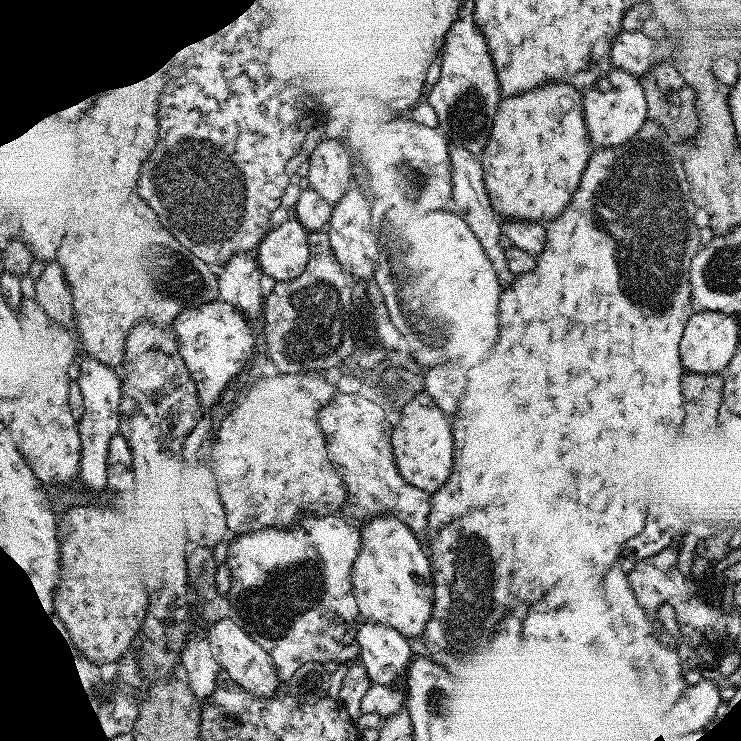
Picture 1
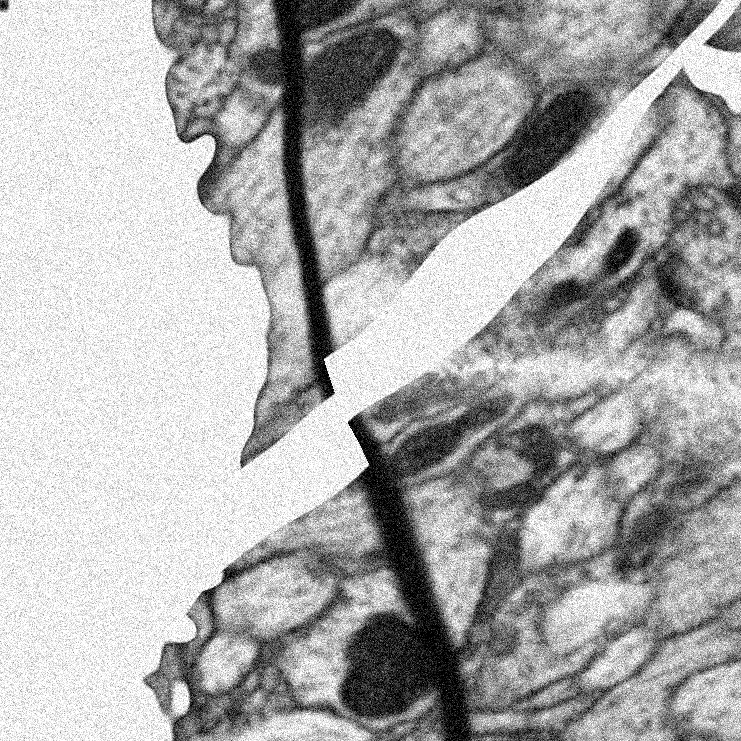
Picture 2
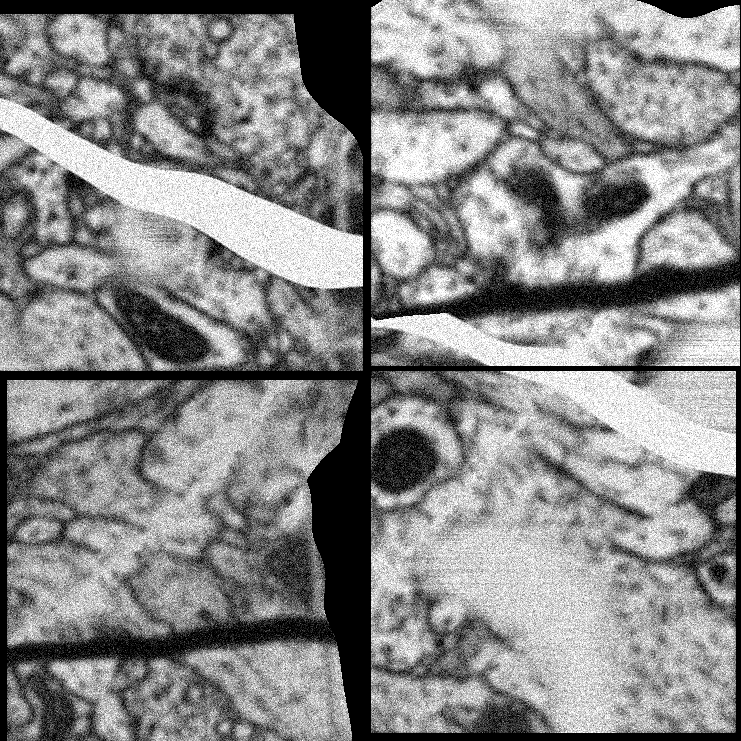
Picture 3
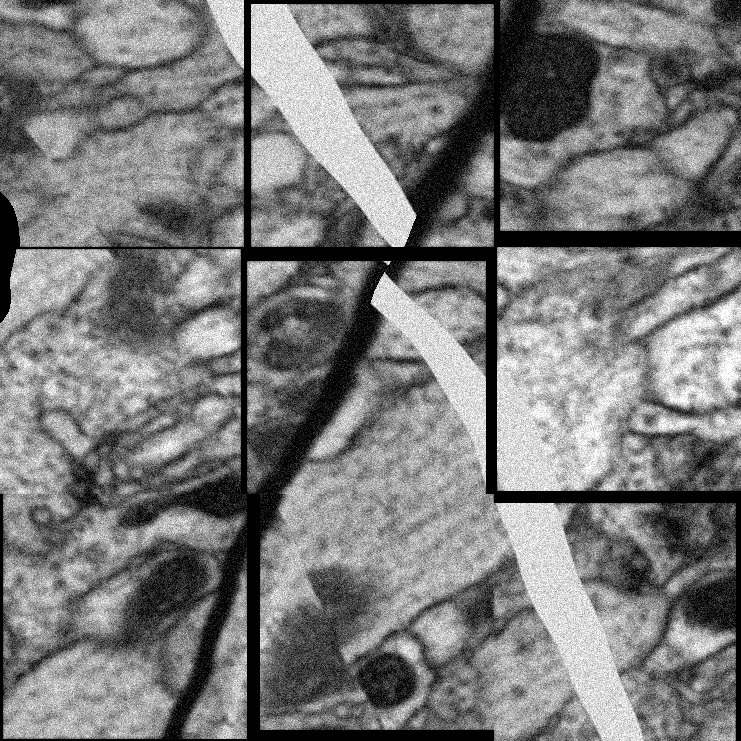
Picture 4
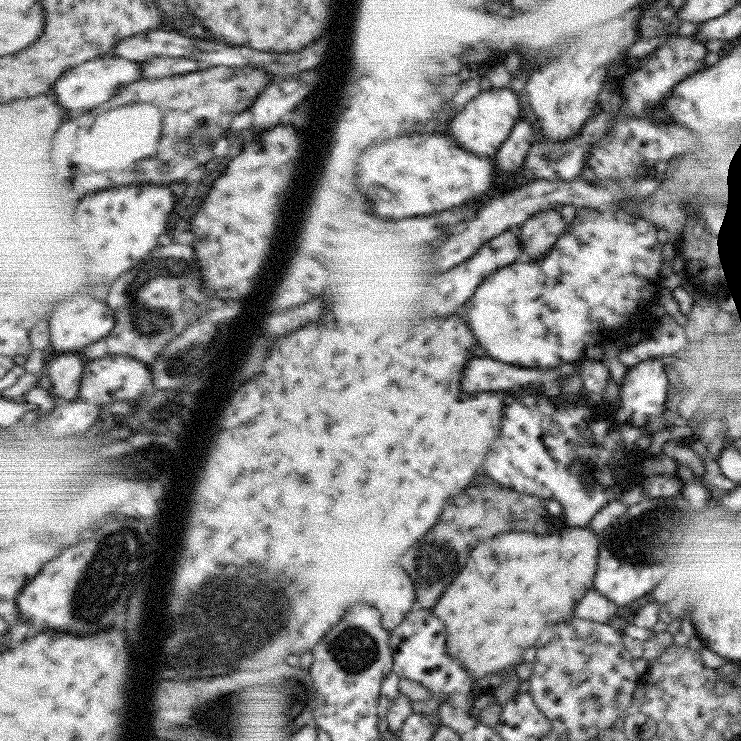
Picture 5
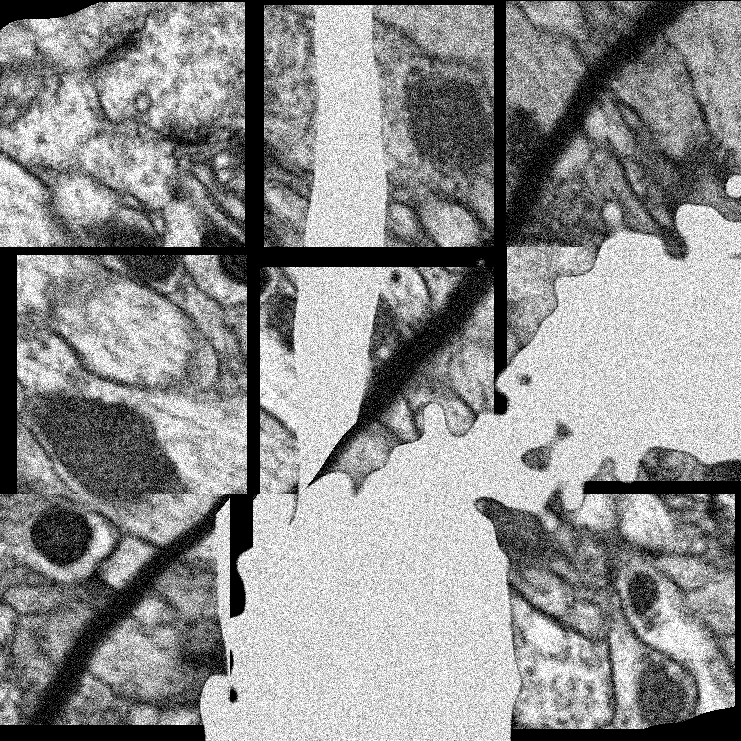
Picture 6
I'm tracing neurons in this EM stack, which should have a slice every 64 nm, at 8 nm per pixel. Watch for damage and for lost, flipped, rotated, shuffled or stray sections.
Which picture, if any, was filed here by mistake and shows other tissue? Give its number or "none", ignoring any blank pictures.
none

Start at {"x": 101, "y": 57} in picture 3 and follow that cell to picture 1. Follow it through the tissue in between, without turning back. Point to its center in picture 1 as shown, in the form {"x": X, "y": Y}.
{"x": 285, "y": 255}

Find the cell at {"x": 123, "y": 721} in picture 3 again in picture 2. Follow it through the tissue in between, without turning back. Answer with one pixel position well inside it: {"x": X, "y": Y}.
{"x": 632, "y": 467}

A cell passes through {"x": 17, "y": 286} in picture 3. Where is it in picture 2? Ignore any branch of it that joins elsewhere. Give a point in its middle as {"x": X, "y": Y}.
{"x": 387, "y": 210}

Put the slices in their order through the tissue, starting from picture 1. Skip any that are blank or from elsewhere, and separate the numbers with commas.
1, 6, 4, 5, 2, 3

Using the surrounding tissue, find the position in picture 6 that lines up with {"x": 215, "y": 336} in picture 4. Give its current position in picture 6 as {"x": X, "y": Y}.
{"x": 446, "y": 227}

